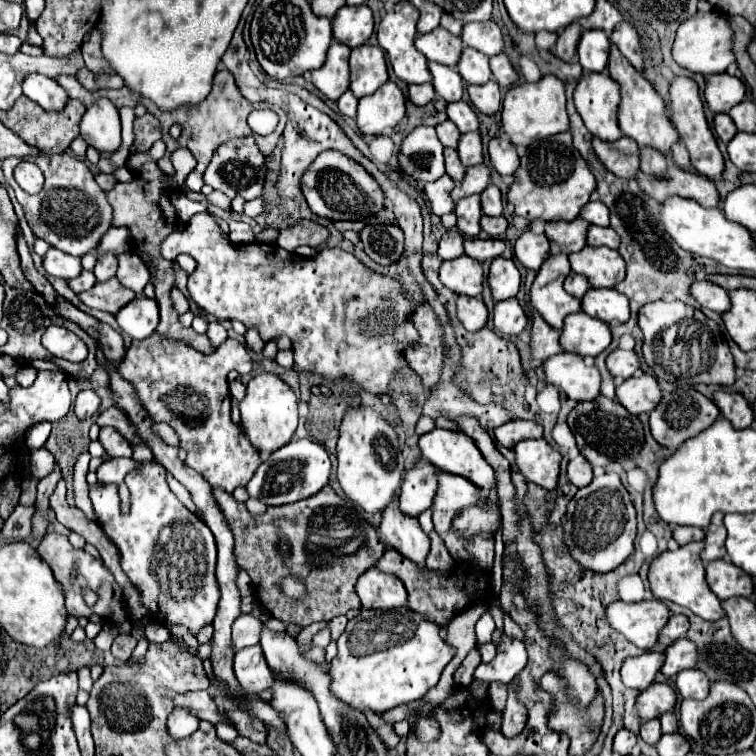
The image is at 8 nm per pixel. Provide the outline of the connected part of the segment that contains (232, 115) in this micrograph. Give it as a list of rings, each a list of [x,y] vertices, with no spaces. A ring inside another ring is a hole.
[[[222,70],[222,72],[218,72],[218,74],[214,76],[212,92],[208,94],[208,98],[206,98],[204,102],[200,102],[198,108],[194,106],[192,110],[160,112],[160,110],[158,110],[156,106],[152,106],[150,102],[146,102],[146,108],[148,108],[148,112],[152,112],[152,114],[160,120],[160,126],[162,126],[162,140],[164,140],[164,144],[166,144],[166,154],[164,154],[164,158],[158,160],[158,166],[160,166],[160,170],[162,170],[164,174],[174,176],[174,168],[172,168],[172,164],[170,164],[170,154],[172,154],[176,148],[188,148],[188,150],[194,154],[198,166],[194,168],[194,172],[188,174],[188,178],[186,178],[186,182],[184,182],[186,188],[192,190],[192,192],[200,192],[200,190],[202,190],[202,186],[204,186],[202,174],[204,174],[204,170],[206,170],[206,166],[208,166],[208,162],[210,162],[216,146],[220,146],[220,144],[224,144],[224,142],[228,142],[228,140],[234,140],[234,138],[254,136],[260,152],[262,152],[264,156],[270,156],[272,150],[276,148],[276,142],[278,142],[278,138],[280,138],[280,134],[282,134],[282,130],[284,130],[284,124],[286,124],[286,114],[284,114],[282,108],[272,106],[272,104],[266,104],[266,102],[258,102],[258,104],[248,102],[248,100],[240,94],[240,90],[238,90],[238,86],[234,84],[234,78],[232,78],[232,74],[230,74],[228,70]],[[252,108],[270,108],[270,110],[274,110],[274,112],[280,116],[280,122],[278,122],[278,128],[274,130],[274,134],[270,134],[270,136],[258,136],[258,134],[254,134],[254,132],[248,128],[246,118],[248,118],[248,114],[252,112]],[[172,124],[180,124],[180,126],[184,128],[184,132],[182,132],[182,136],[180,136],[178,140],[172,140],[172,138],[168,136],[168,128],[170,128]]]

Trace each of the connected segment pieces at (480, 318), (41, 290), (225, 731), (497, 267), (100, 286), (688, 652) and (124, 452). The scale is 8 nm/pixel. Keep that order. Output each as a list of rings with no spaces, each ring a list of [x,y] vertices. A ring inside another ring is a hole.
[[[458,296],[456,314],[458,314],[458,320],[462,322],[462,326],[468,332],[476,332],[476,330],[484,328],[486,320],[488,320],[488,310],[486,310],[480,296],[474,296],[474,298]]]
[[[22,234],[18,236],[18,254],[20,254],[20,260],[22,260],[22,270],[24,270],[24,274],[26,274],[26,280],[34,286],[34,290],[36,290],[38,294],[42,294],[42,296],[46,298],[48,304],[54,306],[54,304],[56,304],[56,290],[54,290],[52,284],[34,268],[32,258],[30,258],[30,248],[26,246]]]
[[[218,723],[215,726],[217,736],[228,743],[232,743],[238,736],[235,728],[227,723]]]
[[[496,258],[488,272],[488,284],[496,302],[514,298],[520,290],[520,272],[512,260]]]
[[[110,278],[106,282],[96,282],[88,292],[78,294],[80,302],[84,302],[90,308],[98,308],[98,310],[106,310],[116,314],[124,304],[128,304],[132,298],[136,298],[136,294],[132,294],[132,290],[124,288],[116,278]]]
[[[678,638],[666,648],[666,662],[660,672],[670,678],[694,666],[696,666],[696,646],[692,646],[692,642],[688,642],[686,638]]]
[[[100,428],[100,438],[98,440],[104,446],[106,454],[112,456],[112,458],[120,458],[120,456],[130,458],[132,456],[133,449],[130,442],[120,432],[116,432],[114,428]]]

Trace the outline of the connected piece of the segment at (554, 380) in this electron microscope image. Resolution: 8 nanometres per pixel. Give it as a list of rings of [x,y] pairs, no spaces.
[[[556,354],[542,364],[546,384],[556,386],[570,400],[594,400],[600,394],[600,372],[574,354]]]

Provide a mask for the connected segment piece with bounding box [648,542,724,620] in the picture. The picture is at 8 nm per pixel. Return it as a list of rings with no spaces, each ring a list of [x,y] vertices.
[[[692,542],[686,546],[680,546],[676,552],[662,552],[650,562],[648,570],[648,582],[654,598],[658,600],[670,600],[674,604],[680,604],[684,608],[690,608],[696,616],[704,620],[720,620],[724,616],[724,610],[720,606],[718,596],[708,588],[704,580],[704,564],[700,560],[700,552],[704,550],[704,542]]]

